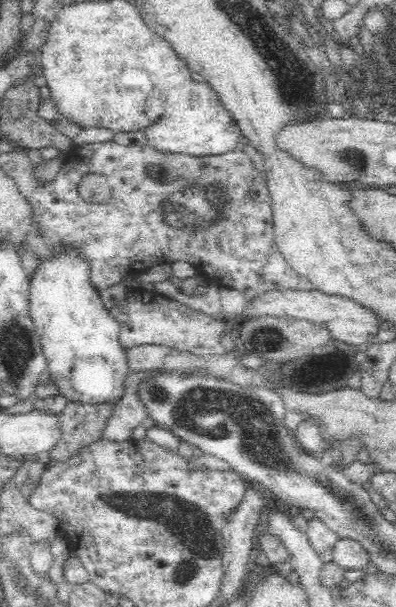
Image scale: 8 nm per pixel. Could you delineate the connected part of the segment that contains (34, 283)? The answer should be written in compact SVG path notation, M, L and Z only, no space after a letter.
M56 255L53 260L40 263L30 280L30 315L46 358L46 370L50 374L51 383L58 387L59 395L72 405L108 405L111 409L120 405L130 392L126 388L126 377L131 372L129 358L118 341L118 322L110 316L98 291L88 282L86 264L82 263L82 260L74 259L74 256Z

